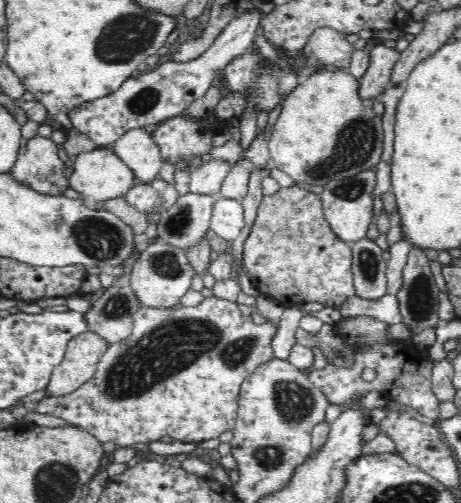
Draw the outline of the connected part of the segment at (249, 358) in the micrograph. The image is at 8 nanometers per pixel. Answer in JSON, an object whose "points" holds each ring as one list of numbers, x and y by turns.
{"points":[[213,295,203,298,197,306,185,306,182,304,169,308,140,306,132,316,131,334,119,343,109,343,107,345,107,352,101,355,101,358,98,360,91,379,86,380,69,395,41,399,35,411,41,414,50,414,71,423,75,422,77,425,81,425,87,429,102,443,110,441,120,447,129,447,137,443,149,444,154,440,159,440,162,436,171,436,174,440,196,444,205,439,219,438,223,432,231,431,236,423,238,415,238,392,241,381,246,376,249,376,249,373,253,372,253,369,257,368,258,364,274,358,272,340,276,334,276,330,277,325,273,323,273,320,266,318,265,322,255,324,251,317,247,317,239,311,237,303,221,300,220,298,215,298]]}

